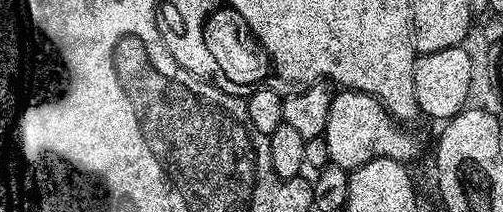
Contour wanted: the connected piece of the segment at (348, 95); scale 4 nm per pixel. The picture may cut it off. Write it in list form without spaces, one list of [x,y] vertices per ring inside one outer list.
[[[353,89],[339,90],[332,101],[332,109],[328,109],[328,125],[324,136],[330,163],[335,167],[343,167],[348,173],[377,159],[409,164],[410,159],[418,155],[418,143],[402,127],[405,126],[373,95]]]

